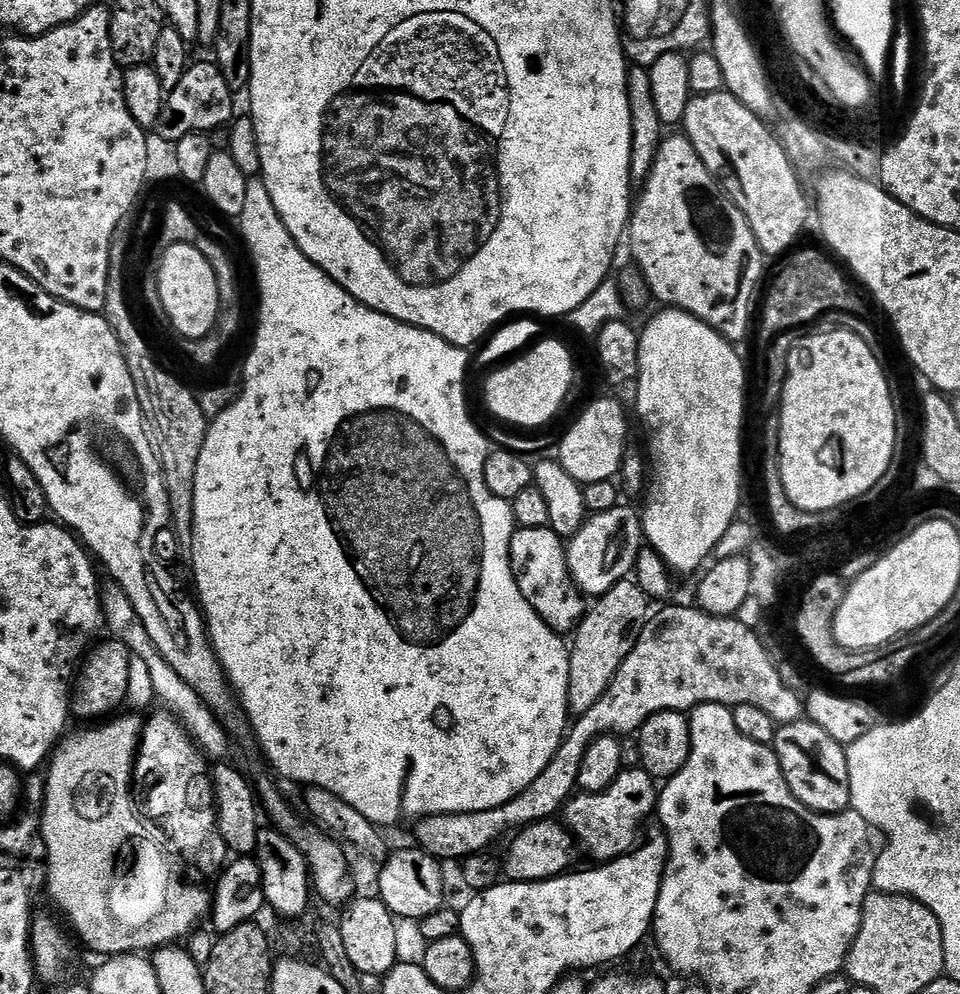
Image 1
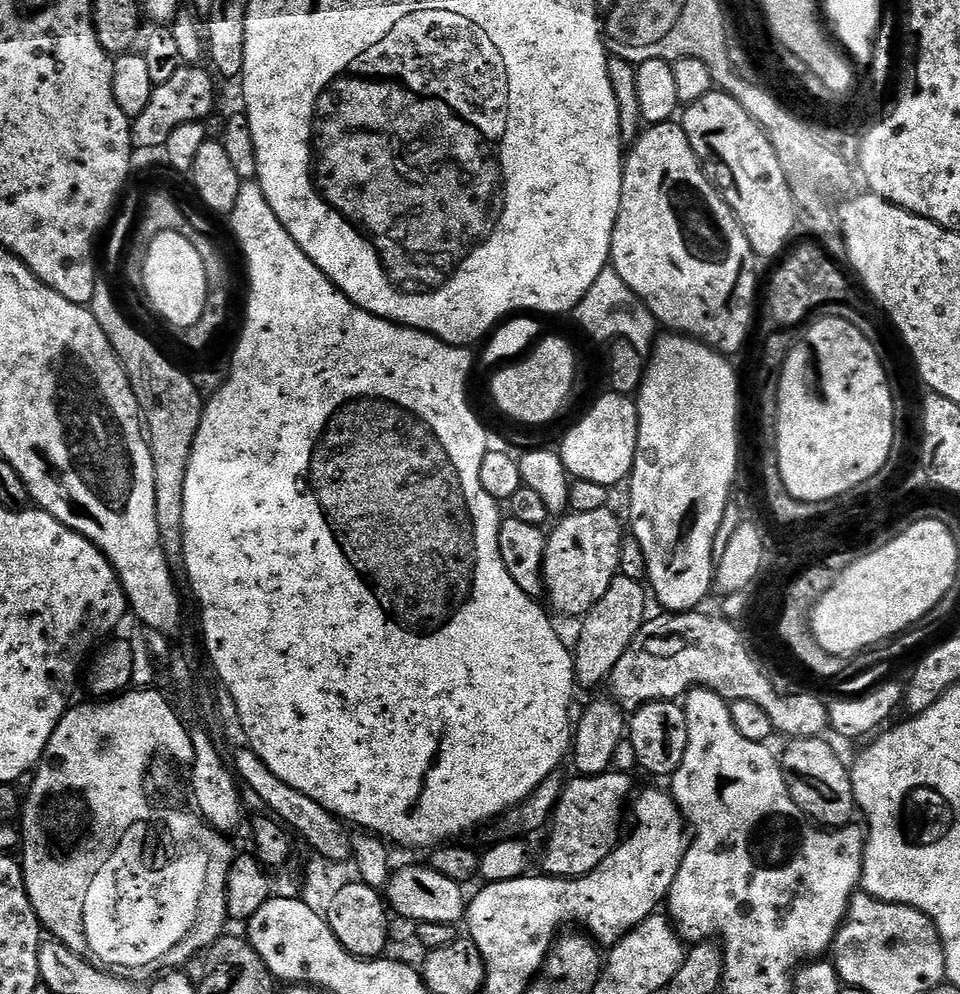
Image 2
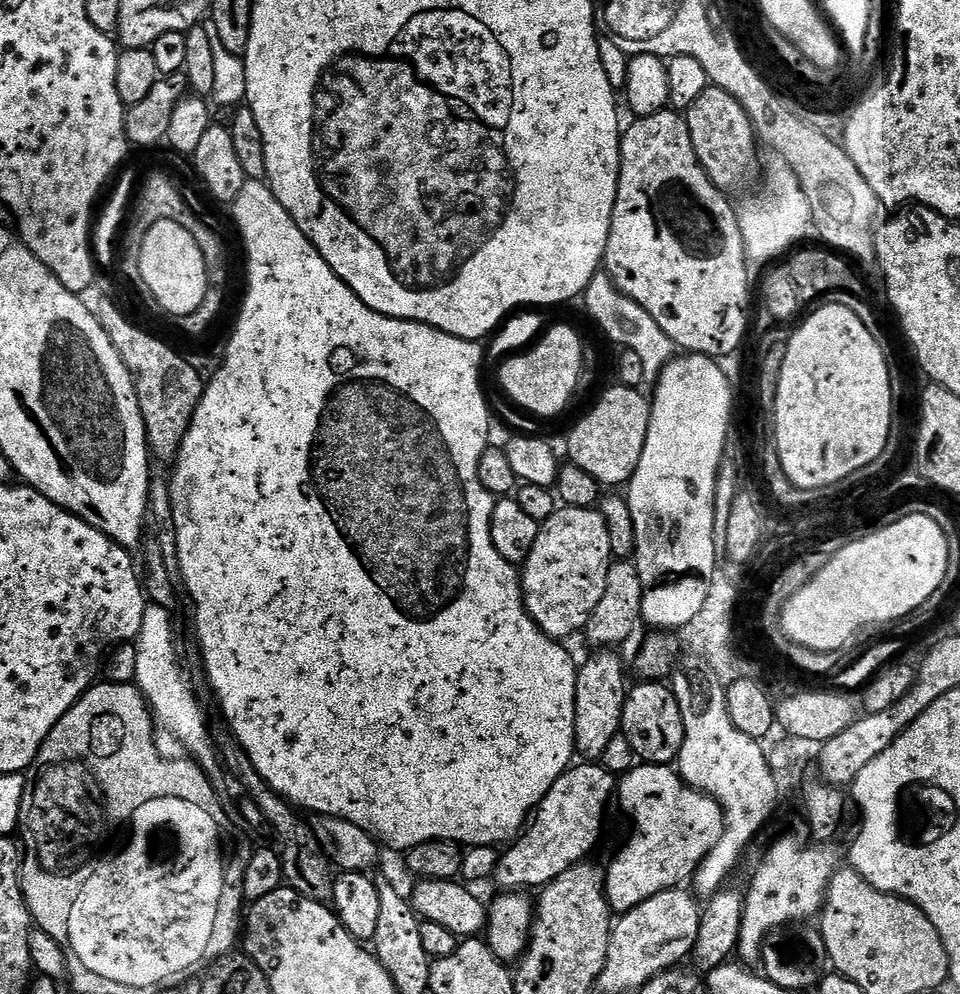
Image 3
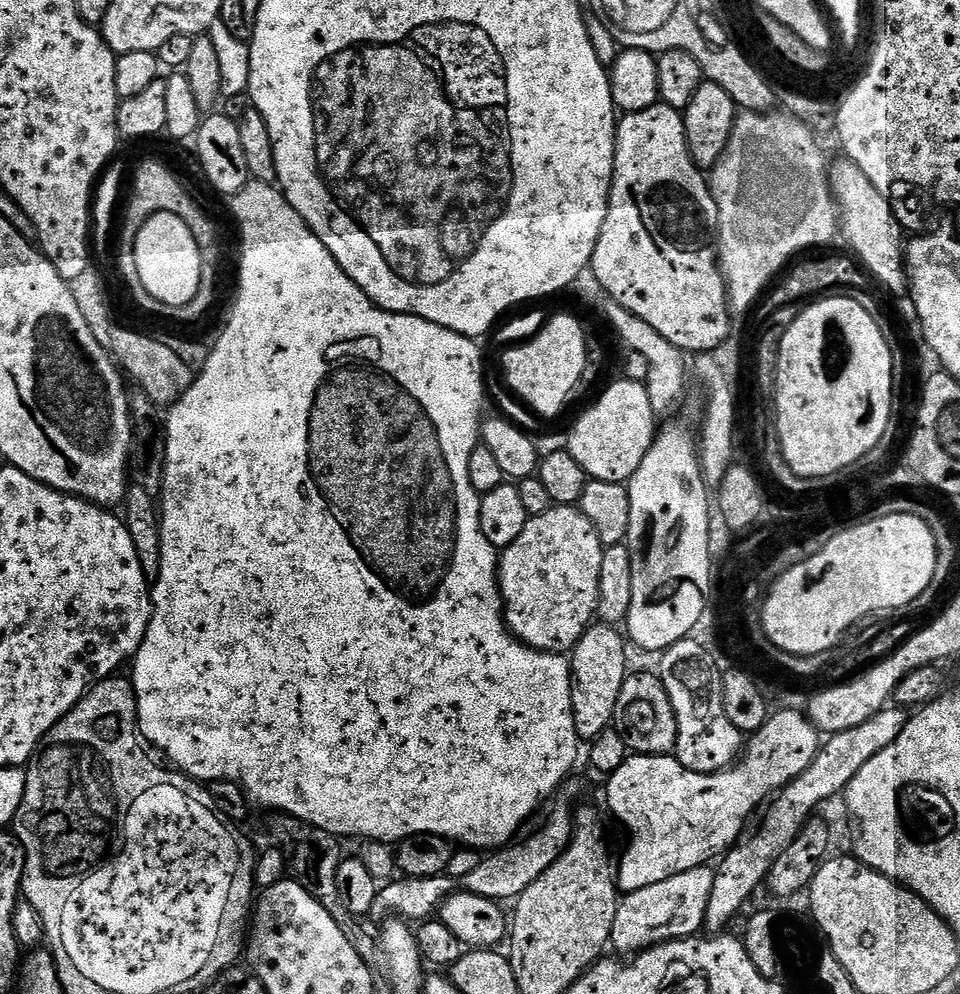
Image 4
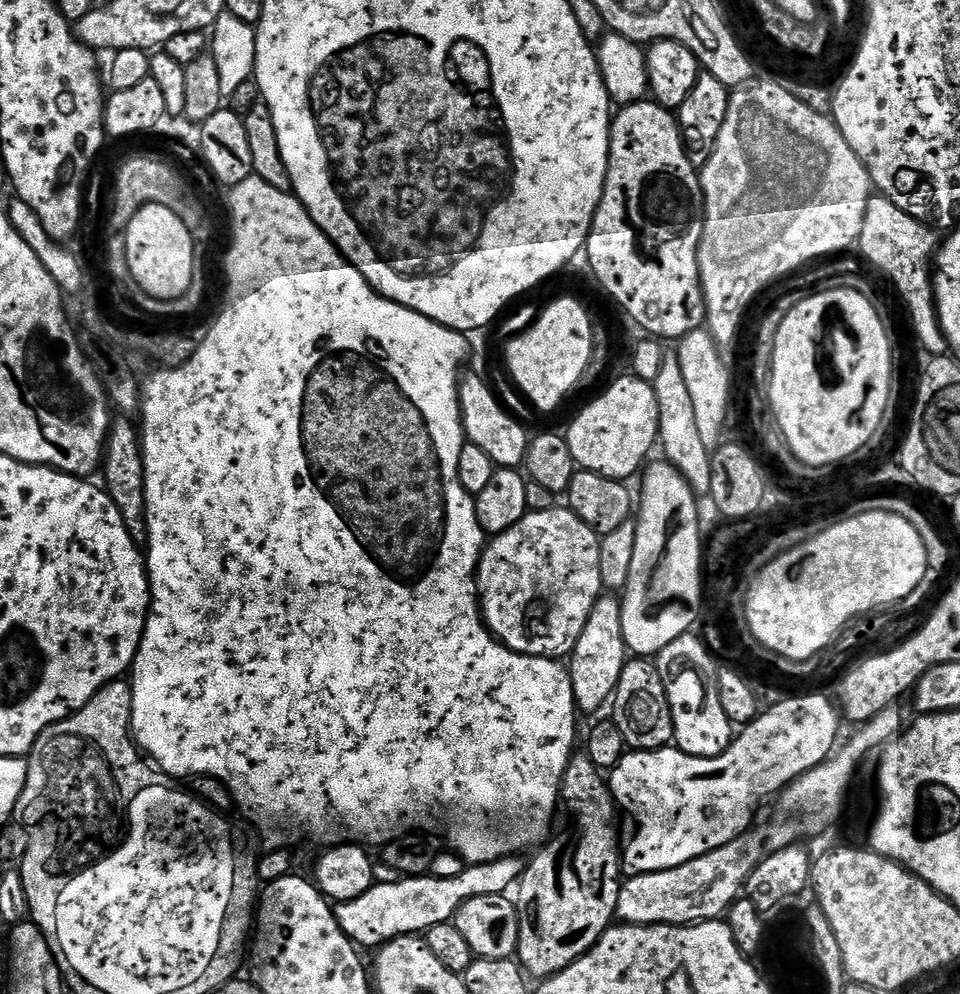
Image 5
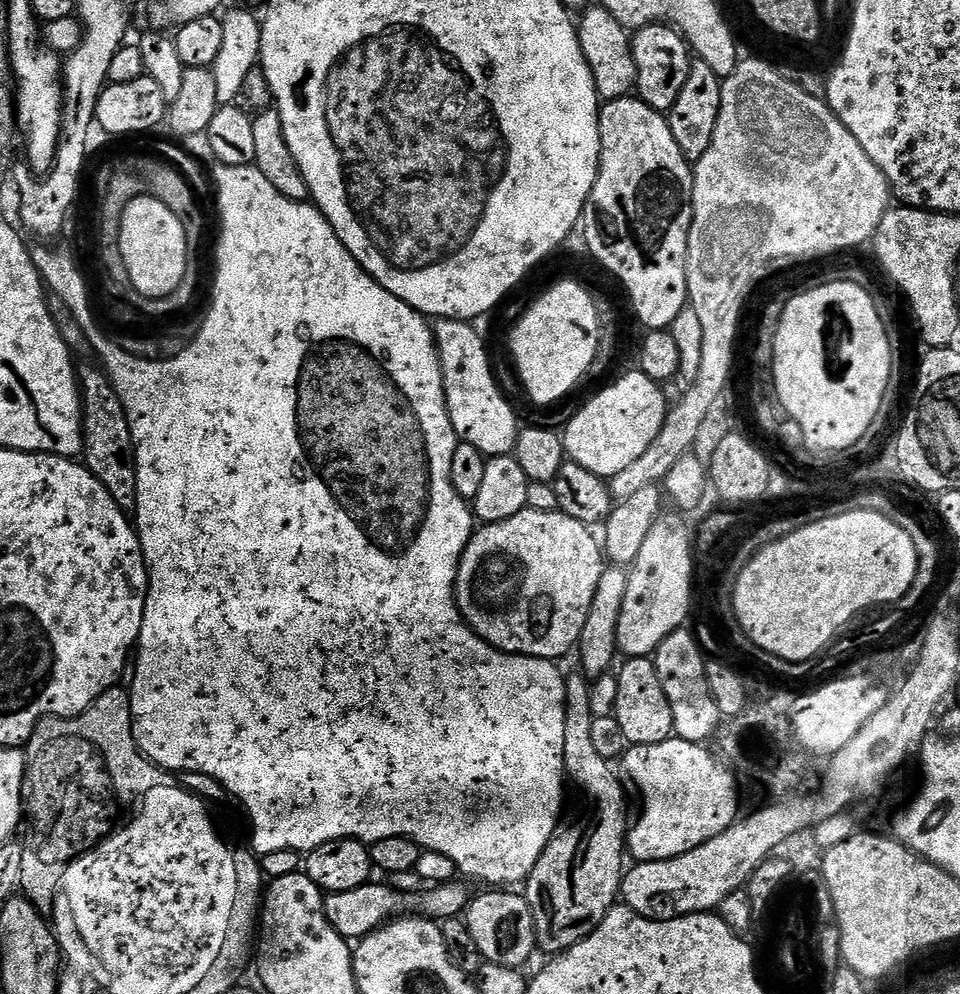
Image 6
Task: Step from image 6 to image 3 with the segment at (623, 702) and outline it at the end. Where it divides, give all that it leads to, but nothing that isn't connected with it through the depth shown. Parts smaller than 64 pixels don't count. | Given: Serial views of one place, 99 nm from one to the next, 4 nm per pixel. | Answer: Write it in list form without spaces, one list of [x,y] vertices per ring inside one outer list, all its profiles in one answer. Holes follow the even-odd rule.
[[[640,682],[637,688],[629,687],[620,730],[643,763],[671,765],[679,757],[684,737],[682,710],[678,710],[678,698],[671,687],[664,682]]]

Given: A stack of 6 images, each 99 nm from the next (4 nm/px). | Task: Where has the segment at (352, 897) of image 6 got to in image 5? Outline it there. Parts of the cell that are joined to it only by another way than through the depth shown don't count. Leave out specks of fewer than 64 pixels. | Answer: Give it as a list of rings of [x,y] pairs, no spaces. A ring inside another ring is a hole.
[[[507,856],[489,864],[468,864],[462,870],[462,874],[457,874],[455,878],[438,878],[429,874],[427,876],[406,876],[398,882],[375,883],[370,890],[366,890],[366,894],[354,898],[350,902],[336,904],[334,908],[336,921],[340,929],[351,938],[353,944],[361,949],[379,950],[392,940],[403,936],[423,934],[430,930],[430,926],[438,926],[438,922],[452,920],[456,911],[470,898],[505,895],[509,891],[507,888],[511,884],[513,887],[523,876],[526,864],[525,861],[522,861],[520,856]]]

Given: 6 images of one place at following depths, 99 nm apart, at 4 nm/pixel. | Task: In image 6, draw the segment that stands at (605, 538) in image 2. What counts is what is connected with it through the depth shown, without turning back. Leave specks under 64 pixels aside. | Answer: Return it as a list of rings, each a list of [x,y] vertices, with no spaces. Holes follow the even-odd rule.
[[[530,507],[514,514],[514,518],[506,518],[506,522],[494,522],[477,527],[462,554],[456,575],[456,605],[460,615],[487,644],[494,645],[500,652],[512,652],[516,656],[533,656],[539,660],[559,661],[559,656],[566,655],[571,648],[573,651],[579,645],[582,626],[586,626],[586,614],[590,614],[590,602],[594,602],[594,590],[598,590],[598,578],[602,578],[606,567],[601,541],[597,533],[595,536],[592,532],[595,531],[589,525],[578,522],[578,518],[570,518],[564,512],[547,512]]]

